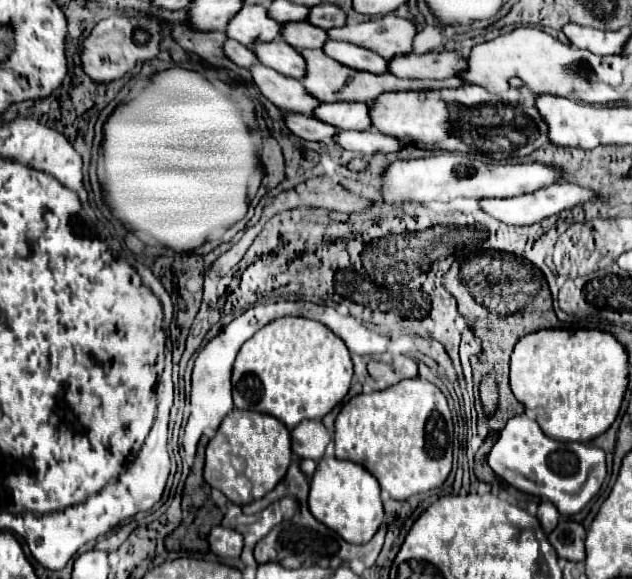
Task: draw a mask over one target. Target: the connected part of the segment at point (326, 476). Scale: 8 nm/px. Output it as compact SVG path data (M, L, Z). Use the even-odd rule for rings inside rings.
M337 458L319 460L317 472L311 478L309 510L321 524L335 530L351 544L367 544L385 520L375 476L355 462L341 462Z

